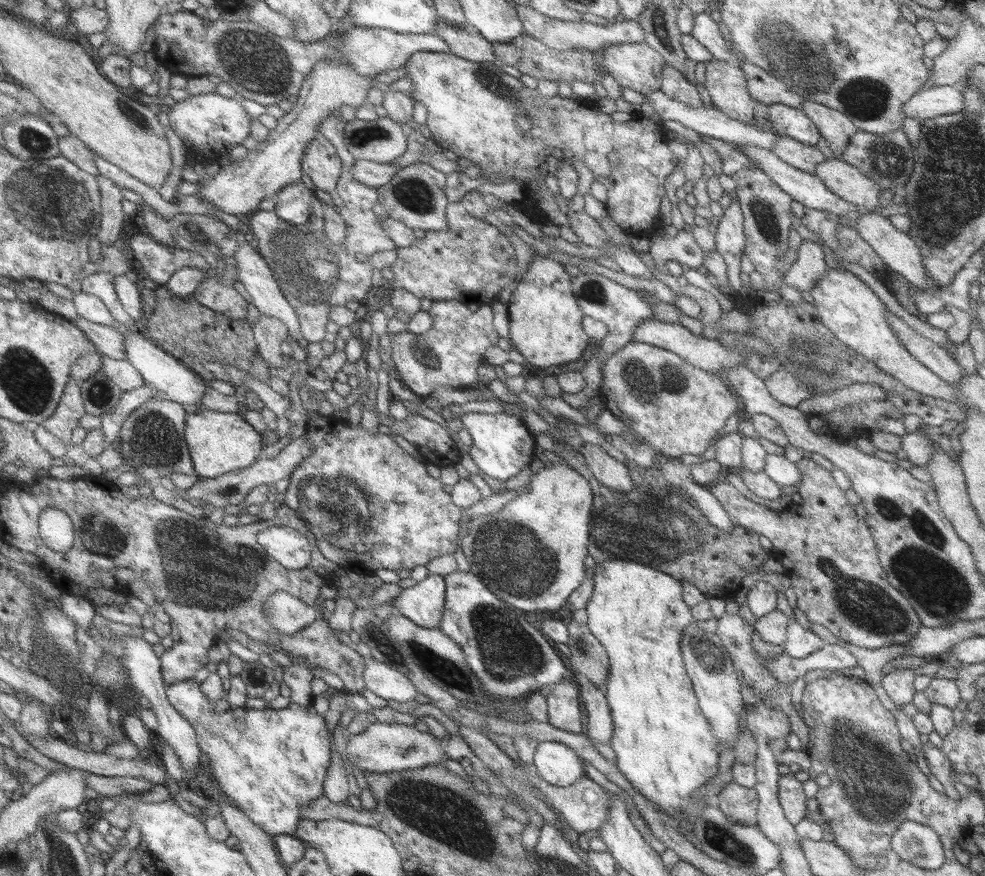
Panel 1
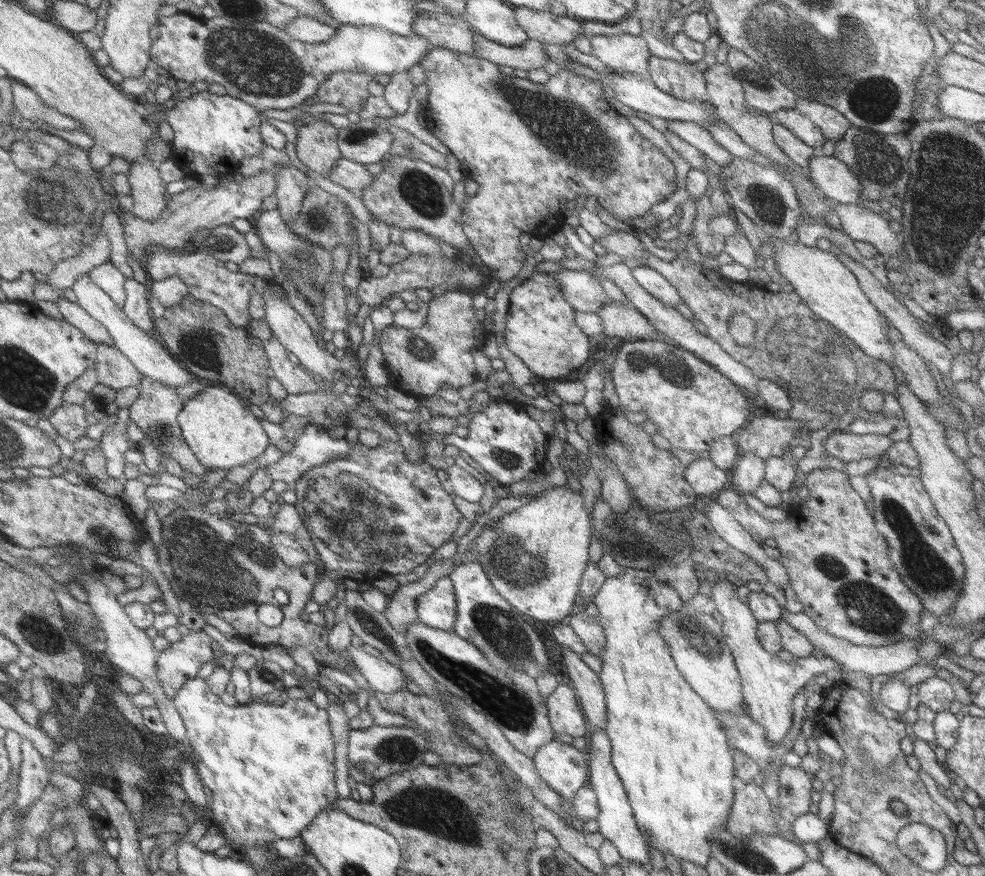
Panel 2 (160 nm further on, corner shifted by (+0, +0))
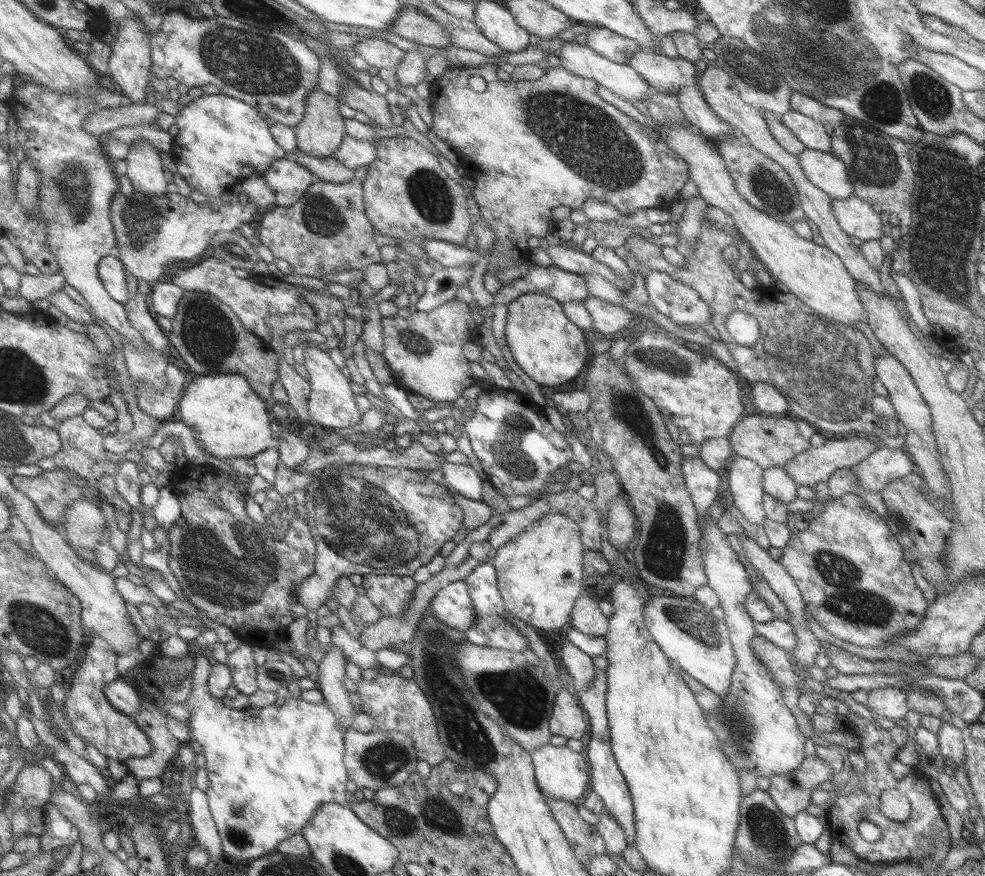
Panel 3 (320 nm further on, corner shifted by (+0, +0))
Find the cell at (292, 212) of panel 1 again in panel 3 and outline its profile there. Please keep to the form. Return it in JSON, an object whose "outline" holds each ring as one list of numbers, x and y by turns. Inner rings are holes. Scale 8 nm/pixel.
{"outline":[[285,158,274,162,265,173,265,181,276,194,275,206,288,207,301,199,318,179,307,167]]}

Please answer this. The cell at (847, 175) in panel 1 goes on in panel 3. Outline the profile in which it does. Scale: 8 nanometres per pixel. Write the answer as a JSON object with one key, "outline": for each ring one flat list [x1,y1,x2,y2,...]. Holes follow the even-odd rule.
{"outline":[[803,147,796,156,805,179,832,199,844,199,852,195,847,169,841,160,830,152,819,152]]}

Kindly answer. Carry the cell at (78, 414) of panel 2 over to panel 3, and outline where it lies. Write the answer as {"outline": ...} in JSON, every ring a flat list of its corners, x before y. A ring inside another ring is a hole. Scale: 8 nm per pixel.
{"outline":[[83,416,65,419,65,421,61,421,61,423,56,425,56,428,63,444,62,451,53,454,52,459,57,467,69,469,77,473,82,480,86,480,91,484,94,484,106,474,113,477,116,476,118,469,121,467,120,463,113,464,107,458,107,452,105,452,105,446,103,446,105,436,101,436,99,429,87,424]]}

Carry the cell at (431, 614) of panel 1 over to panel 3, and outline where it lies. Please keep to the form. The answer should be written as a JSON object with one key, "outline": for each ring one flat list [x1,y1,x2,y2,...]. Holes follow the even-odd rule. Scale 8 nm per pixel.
{"outline":[[462,580,442,588,431,601,428,610,440,621,460,631,473,628,478,621,470,590]]}

